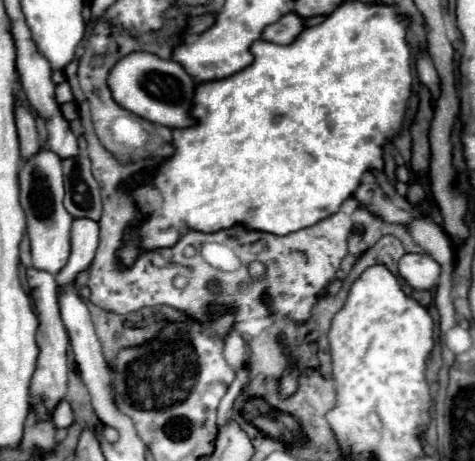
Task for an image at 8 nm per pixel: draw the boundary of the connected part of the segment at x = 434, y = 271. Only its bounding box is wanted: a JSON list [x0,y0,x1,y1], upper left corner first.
[398,254,440,290]

